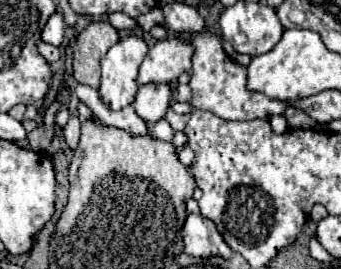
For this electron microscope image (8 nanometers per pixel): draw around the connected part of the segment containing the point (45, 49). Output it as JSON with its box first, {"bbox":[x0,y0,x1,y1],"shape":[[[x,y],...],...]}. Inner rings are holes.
{"bbox":[39,43,61,63],"shape":[[[39,43],[39,53],[49,61],[49,63],[55,63],[59,57],[61,57],[61,53],[59,53],[59,49],[57,47],[51,47],[49,43]]]}

